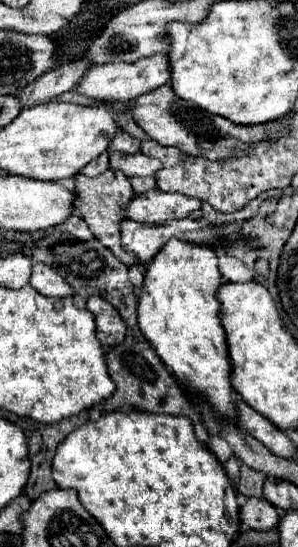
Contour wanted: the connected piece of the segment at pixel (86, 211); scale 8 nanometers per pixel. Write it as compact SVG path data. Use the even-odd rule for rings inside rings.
M106 170L100 176L76 176L76 190L74 190L74 208L76 214L80 214L88 228L92 230L92 234L98 236L108 236L108 234L120 234L118 230L118 222L122 222L126 216L122 214L122 206L126 206L126 202L130 200L130 196L134 196L130 180L120 172L120 170Z

